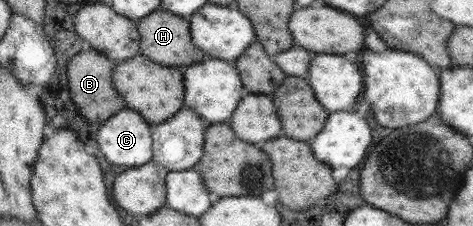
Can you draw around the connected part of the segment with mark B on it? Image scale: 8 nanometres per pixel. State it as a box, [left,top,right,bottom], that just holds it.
[66,49,125,123]

